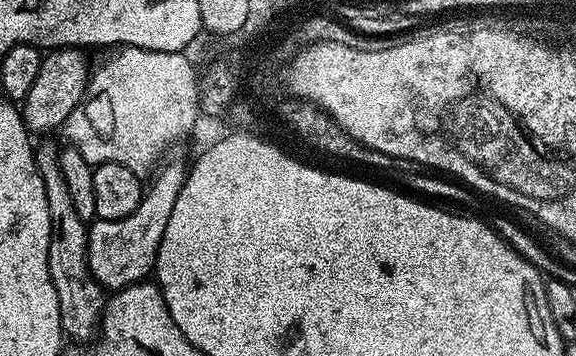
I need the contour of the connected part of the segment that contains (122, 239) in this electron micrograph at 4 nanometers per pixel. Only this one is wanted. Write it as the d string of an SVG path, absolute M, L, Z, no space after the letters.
M171 159L165 163L154 172L150 180L152 183L144 190L143 199L137 209L133 209L133 213L120 219L96 218L90 224L87 233L87 259L95 279L108 292L114 293L122 287L142 283L155 270L161 237L165 237L165 225L169 225L173 204L177 202L177 193L181 193L189 170L188 164L183 164L179 159Z

